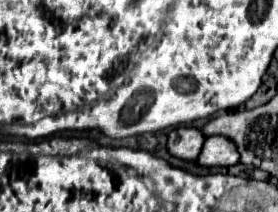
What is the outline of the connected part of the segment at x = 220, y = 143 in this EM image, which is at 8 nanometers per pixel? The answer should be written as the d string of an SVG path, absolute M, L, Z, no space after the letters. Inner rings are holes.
M210 136L206 138L202 152L198 156L198 164L204 168L214 168L214 166L234 166L238 164L238 152L236 146L224 138L224 136Z

